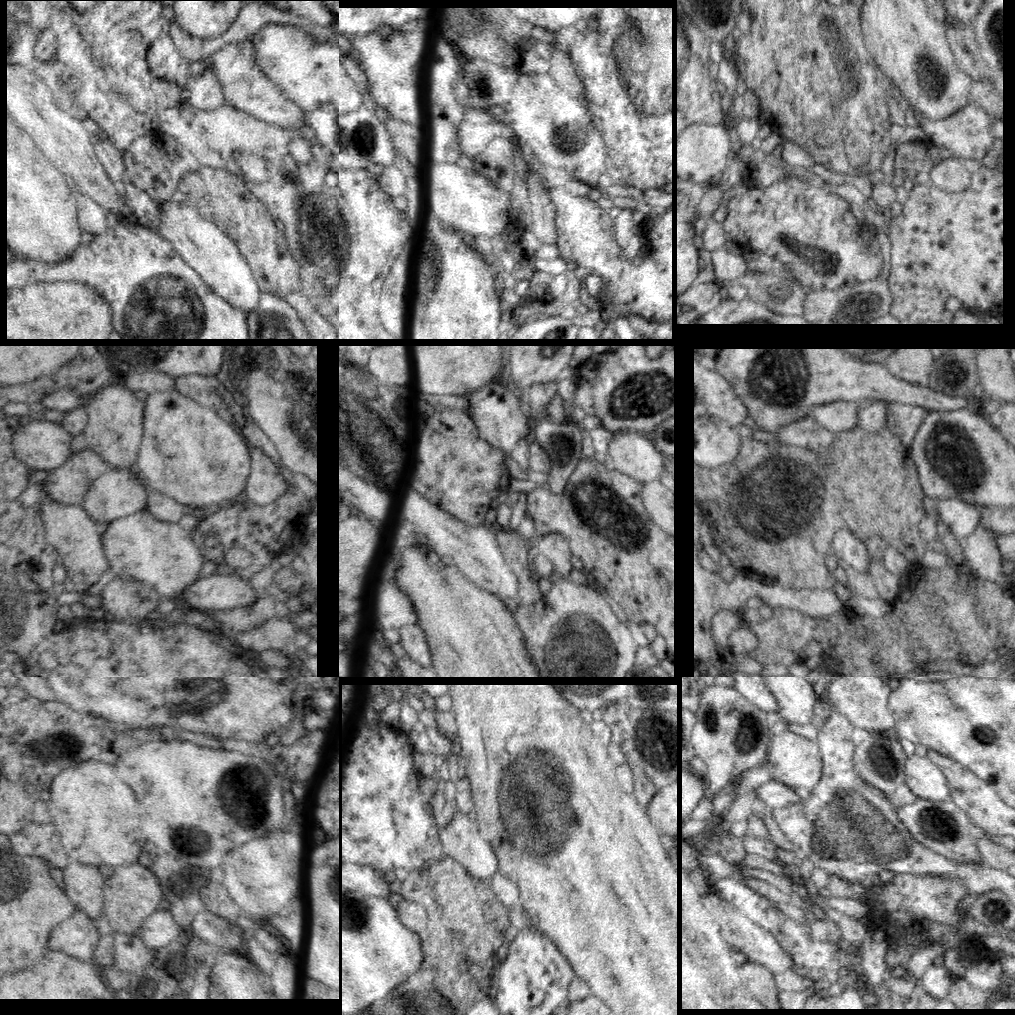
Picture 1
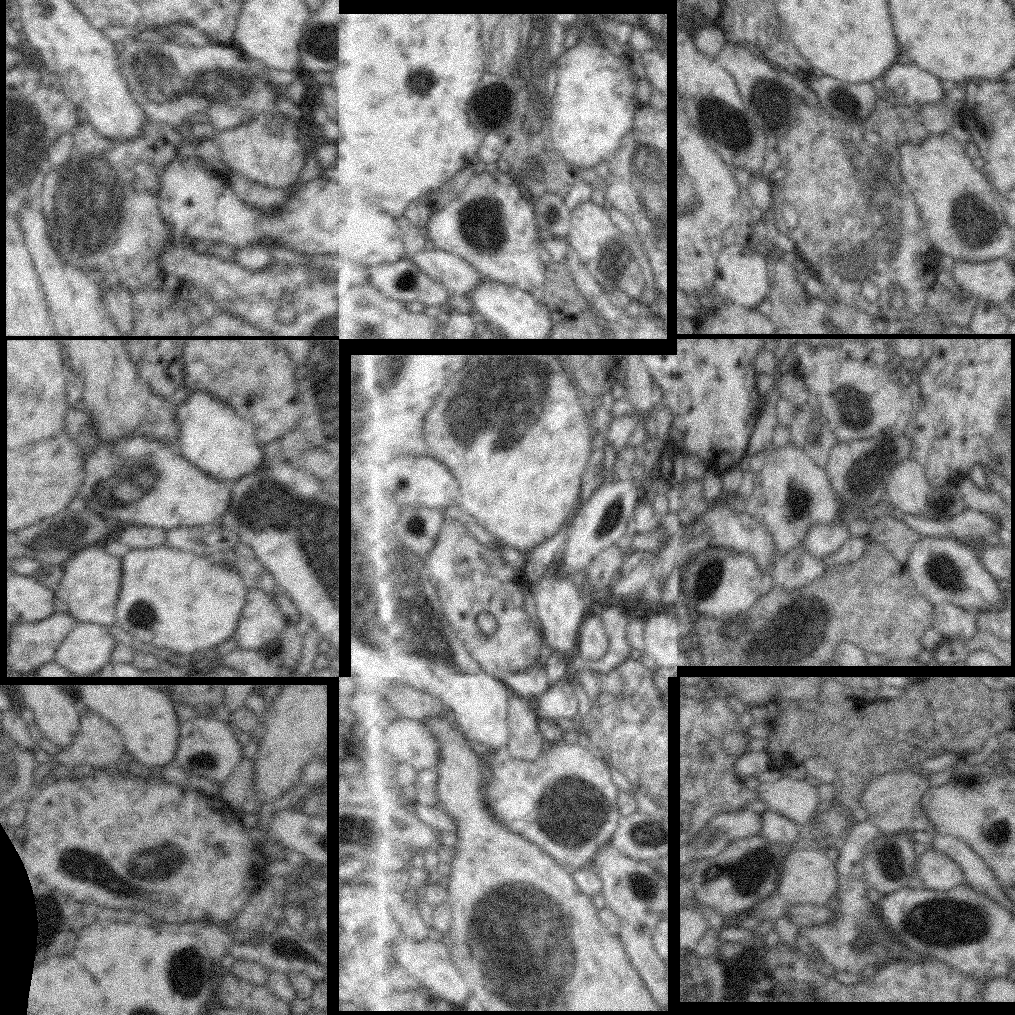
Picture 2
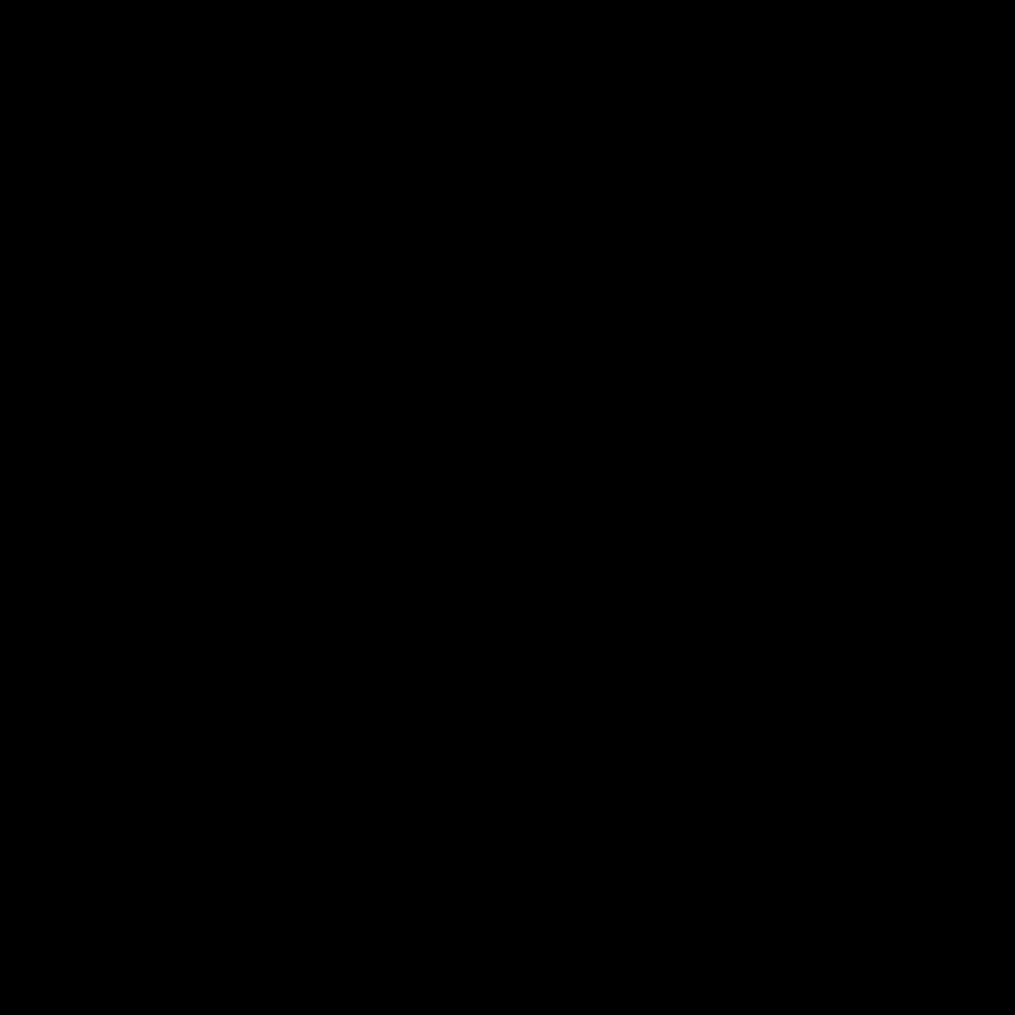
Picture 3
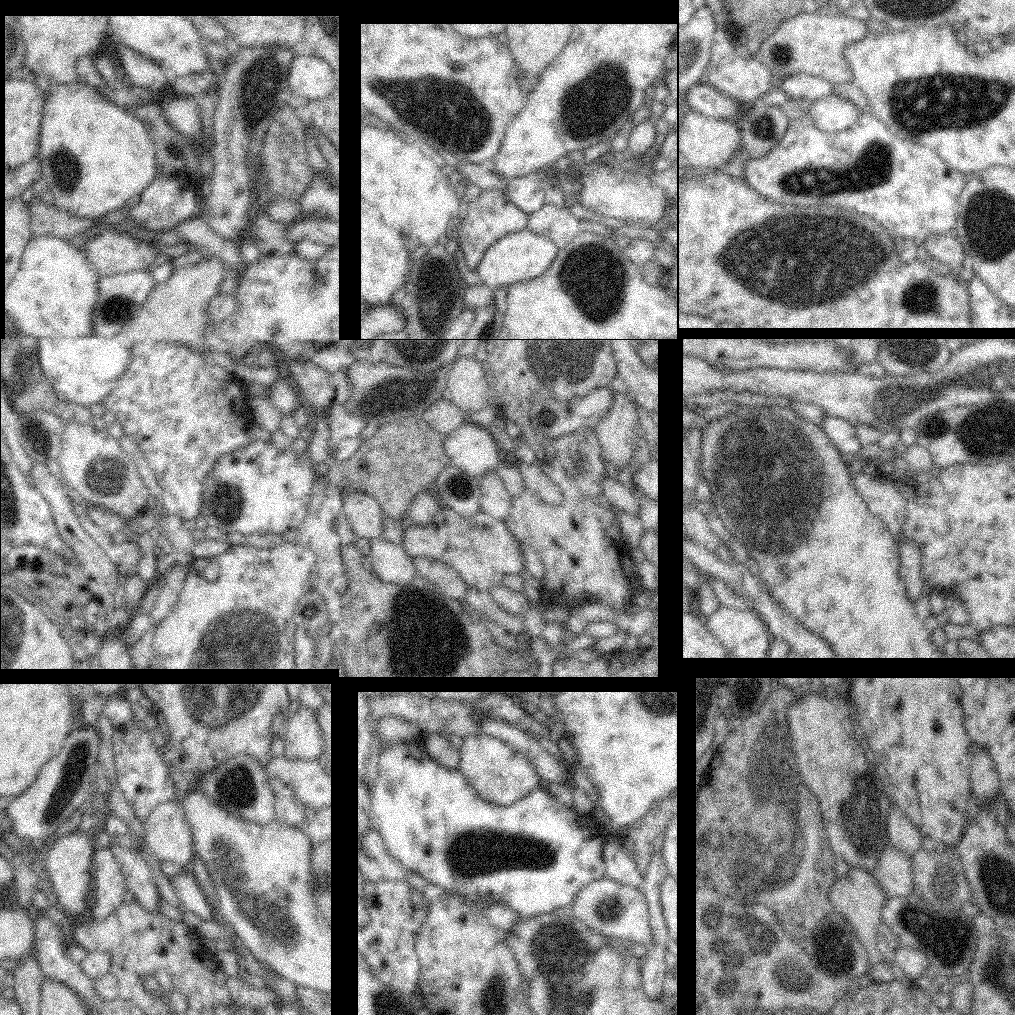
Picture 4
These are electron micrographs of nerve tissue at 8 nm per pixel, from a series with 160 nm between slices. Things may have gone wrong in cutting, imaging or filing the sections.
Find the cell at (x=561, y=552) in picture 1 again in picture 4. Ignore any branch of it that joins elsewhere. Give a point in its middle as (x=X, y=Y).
(x=111, y=885)

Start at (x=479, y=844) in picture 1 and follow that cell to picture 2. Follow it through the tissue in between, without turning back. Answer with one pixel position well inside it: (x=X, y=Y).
(x=429, y=962)

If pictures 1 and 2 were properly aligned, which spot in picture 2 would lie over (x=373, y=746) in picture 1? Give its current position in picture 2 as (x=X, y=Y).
(x=364, y=891)

